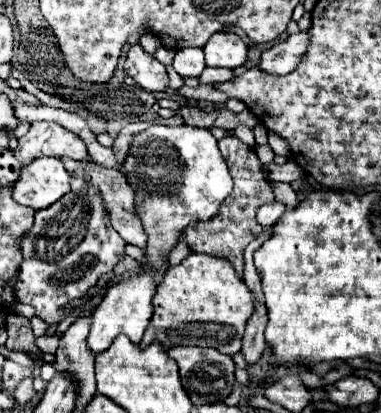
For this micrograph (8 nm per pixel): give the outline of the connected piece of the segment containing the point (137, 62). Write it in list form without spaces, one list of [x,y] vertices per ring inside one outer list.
[[[139,44],[129,48],[125,60],[125,72],[135,80],[135,84],[151,92],[163,92],[169,86],[169,76],[165,66],[157,62],[155,56],[147,54]]]

